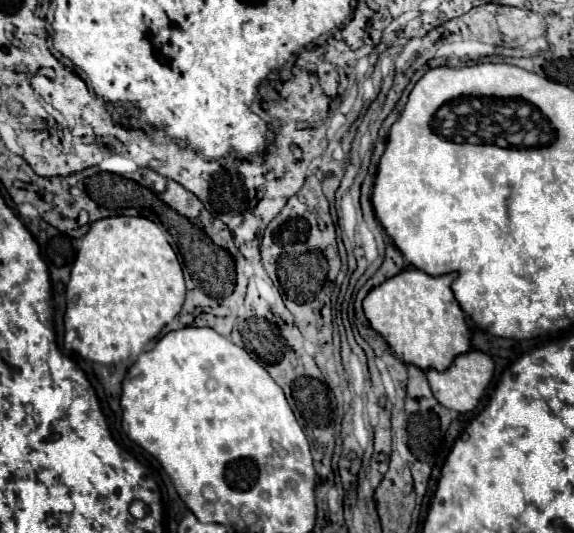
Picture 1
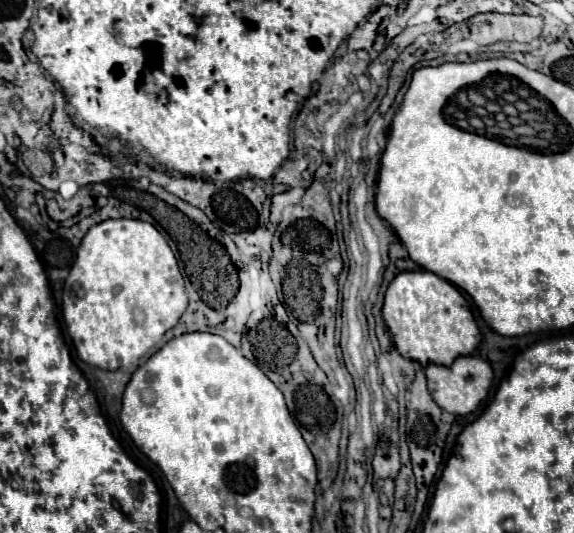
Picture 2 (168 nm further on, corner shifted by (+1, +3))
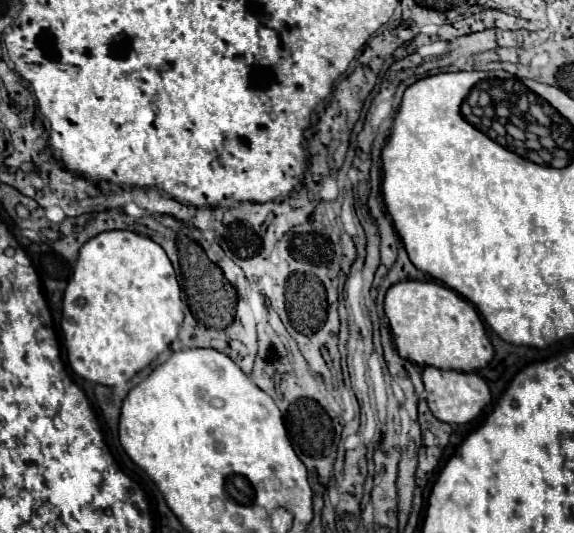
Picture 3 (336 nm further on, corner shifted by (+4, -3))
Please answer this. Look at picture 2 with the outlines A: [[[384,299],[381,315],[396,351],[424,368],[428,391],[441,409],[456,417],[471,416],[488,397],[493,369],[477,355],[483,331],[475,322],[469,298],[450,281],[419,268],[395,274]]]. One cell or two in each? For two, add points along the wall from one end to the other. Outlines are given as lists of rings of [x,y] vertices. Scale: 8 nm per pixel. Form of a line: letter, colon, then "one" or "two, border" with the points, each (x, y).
A: two, border (476, 353), (460, 355), (448, 365), (429, 363), (424, 368)

